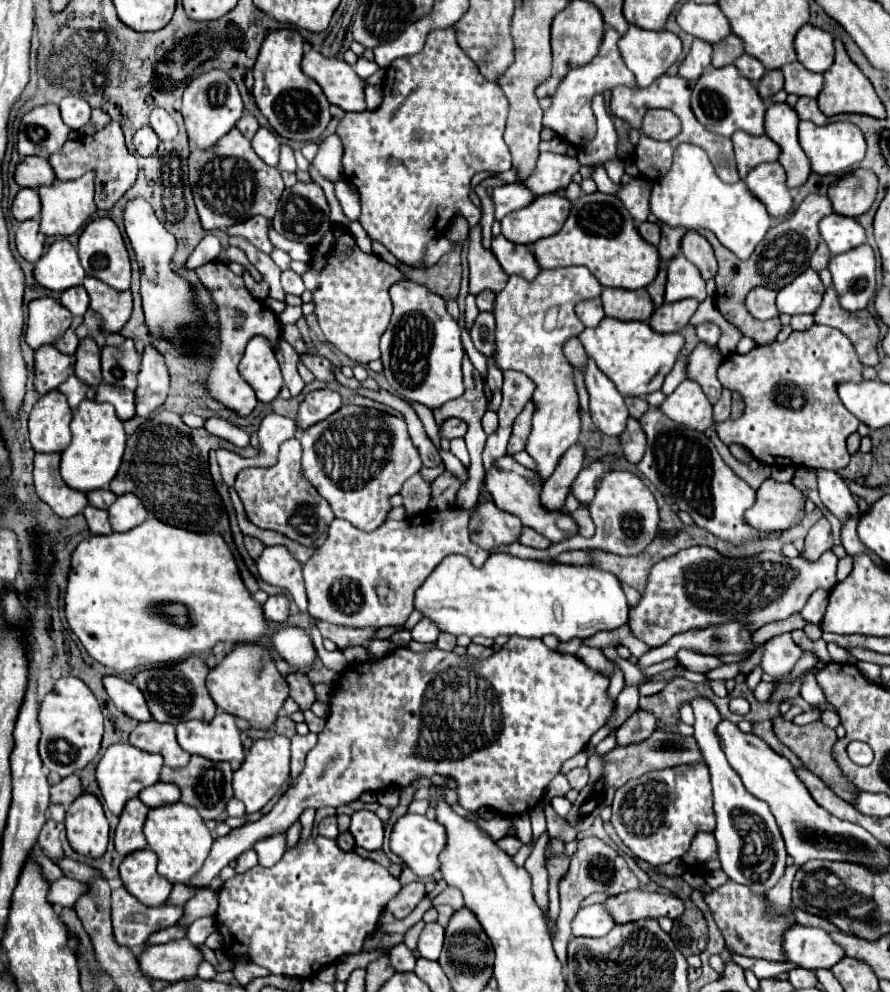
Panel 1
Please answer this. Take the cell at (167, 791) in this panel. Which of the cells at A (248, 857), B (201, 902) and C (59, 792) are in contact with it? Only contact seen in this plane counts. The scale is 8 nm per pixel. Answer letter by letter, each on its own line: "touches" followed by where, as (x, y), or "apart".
A: apart
B: apart
C: apart

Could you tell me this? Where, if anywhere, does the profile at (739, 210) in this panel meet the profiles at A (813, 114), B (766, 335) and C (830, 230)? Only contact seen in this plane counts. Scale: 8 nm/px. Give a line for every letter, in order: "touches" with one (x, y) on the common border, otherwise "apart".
A: apart
B: touches (729, 248)
C: apart

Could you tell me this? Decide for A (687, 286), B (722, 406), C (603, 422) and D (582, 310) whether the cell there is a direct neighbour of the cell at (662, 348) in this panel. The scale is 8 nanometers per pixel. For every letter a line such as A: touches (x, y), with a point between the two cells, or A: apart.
A: apart
B: apart
C: touches (607, 377)
D: touches (597, 323)

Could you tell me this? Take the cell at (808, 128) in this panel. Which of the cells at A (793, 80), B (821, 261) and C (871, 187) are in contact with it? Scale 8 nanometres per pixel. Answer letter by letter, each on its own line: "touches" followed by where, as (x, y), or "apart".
A: apart
B: apart
C: touches (847, 170)

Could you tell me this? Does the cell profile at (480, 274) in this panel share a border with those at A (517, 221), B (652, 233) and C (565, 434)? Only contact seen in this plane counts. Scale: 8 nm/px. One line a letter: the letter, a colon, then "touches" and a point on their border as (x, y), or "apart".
A: apart
B: apart
C: touches (504, 286)

